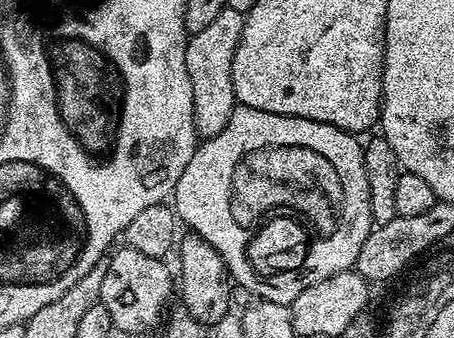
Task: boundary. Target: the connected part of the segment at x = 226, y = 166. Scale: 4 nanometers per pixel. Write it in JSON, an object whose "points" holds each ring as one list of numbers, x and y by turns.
{"points":[[238,106,234,110,231,121,217,135,204,140,198,146,191,161,187,161,187,169,183,169,183,177,179,177,177,187,171,196,172,206,177,212,178,220,189,226,188,230,199,238,205,239,217,250,228,268,232,282,238,287,246,287,254,291,256,298,270,303,291,301,307,285,315,281,323,281,326,275,338,275,341,270,354,266,359,257,359,249,363,249,363,241,367,241,369,232,373,230,373,214,367,189,367,169,365,168,365,152,362,144,357,144,358,136,348,131,341,131,326,123,311,123,308,119,267,113,259,109]]}

